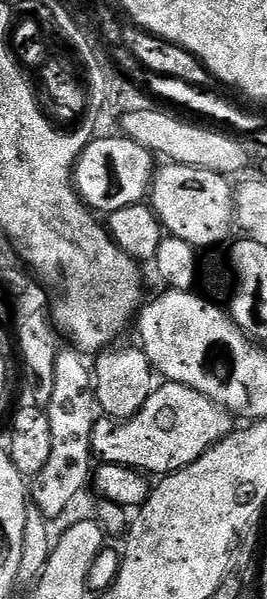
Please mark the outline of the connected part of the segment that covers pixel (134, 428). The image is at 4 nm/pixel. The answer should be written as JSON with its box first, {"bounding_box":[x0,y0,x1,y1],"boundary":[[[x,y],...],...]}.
{"bounding_box":[89,379,233,475],"boundary":[[[169,379],[161,384],[165,385],[158,384],[133,417],[126,417],[120,423],[113,419],[94,420],[89,447],[98,462],[125,465],[145,475],[178,473],[233,432],[233,414],[216,405],[207,394],[195,391],[177,379]]]}

